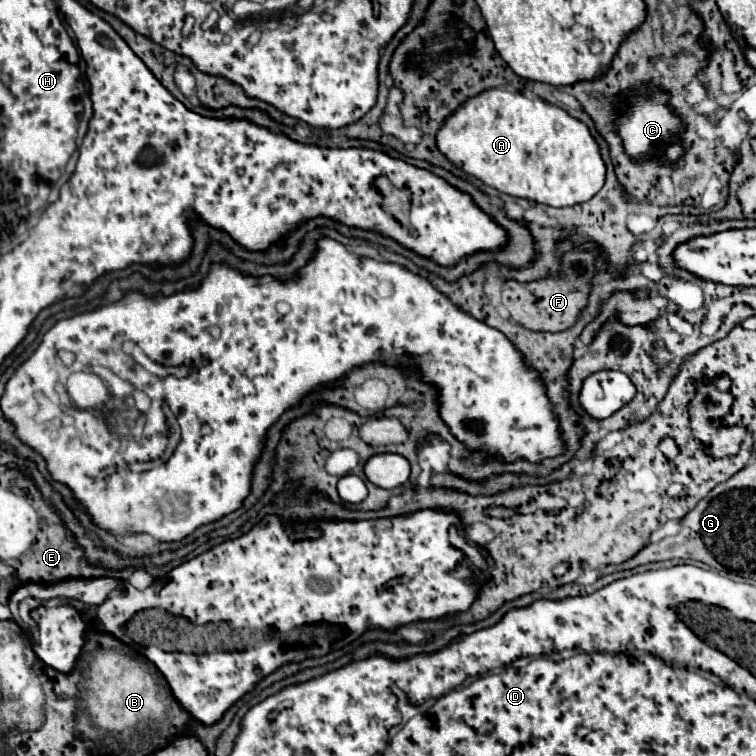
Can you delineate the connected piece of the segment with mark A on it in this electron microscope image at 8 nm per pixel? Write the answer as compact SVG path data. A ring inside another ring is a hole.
M499 88L485 90L463 102L457 110L447 116L443 128L437 132L437 148L443 152L451 164L461 168L463 172L475 176L483 184L497 188L509 196L527 198L545 206L575 206L591 200L605 182L605 164L599 154L597 142L591 138L589 128L579 120L571 120L565 110L545 102L545 100L529 100L519 92L507 92Z

